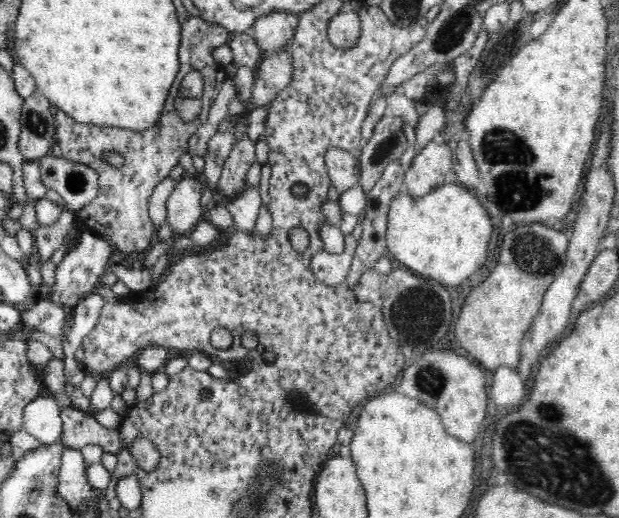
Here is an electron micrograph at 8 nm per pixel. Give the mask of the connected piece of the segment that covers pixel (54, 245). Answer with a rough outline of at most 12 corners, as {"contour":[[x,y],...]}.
{"contour":[[65,208],[58,223],[31,231],[40,263],[62,251],[78,215]]}

